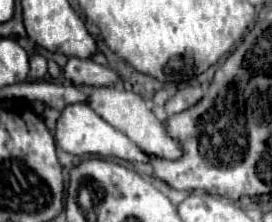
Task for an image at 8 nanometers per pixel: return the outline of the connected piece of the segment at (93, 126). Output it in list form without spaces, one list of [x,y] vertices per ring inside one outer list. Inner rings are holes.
[[[73,103],[73,105],[67,105],[61,111],[61,115],[57,119],[57,129],[55,129],[55,143],[57,143],[57,147],[61,147],[63,151],[67,151],[71,155],[119,157],[119,159],[125,159],[125,161],[145,161],[145,163],[149,159],[121,131],[113,129],[107,121],[103,121],[87,103]]]

